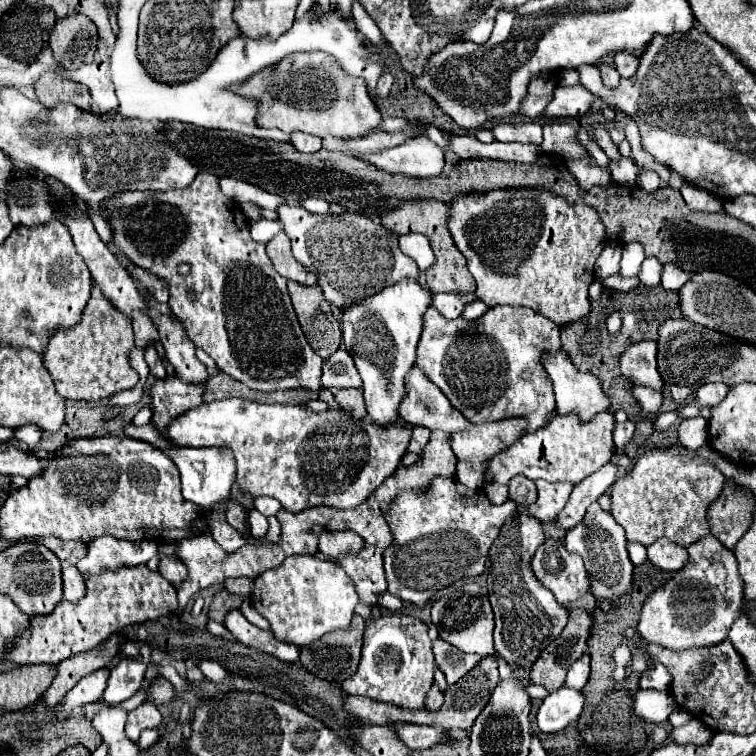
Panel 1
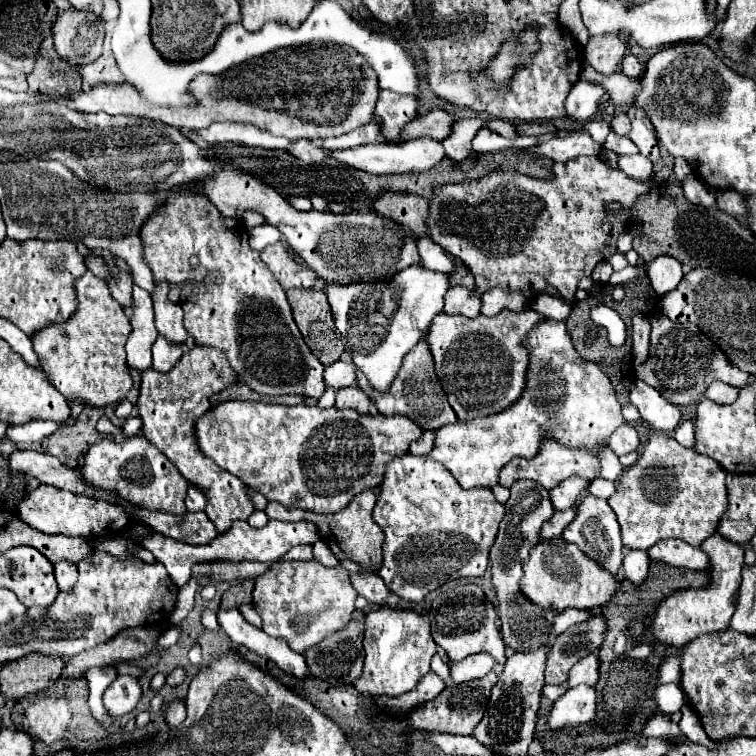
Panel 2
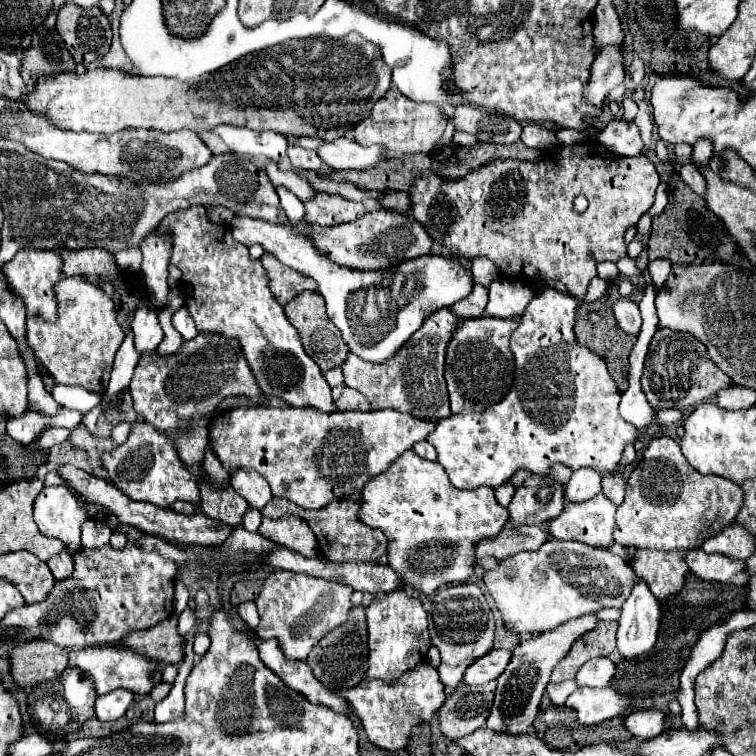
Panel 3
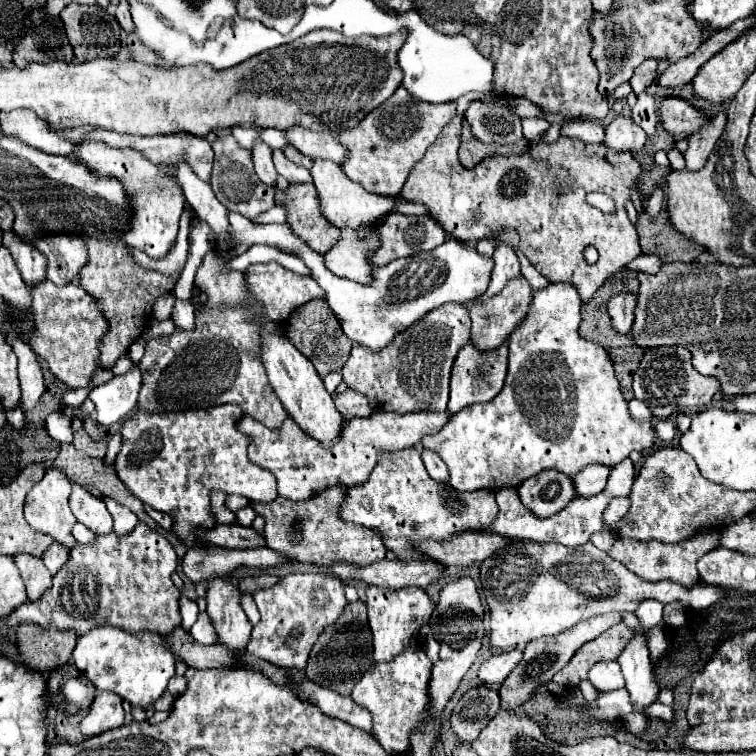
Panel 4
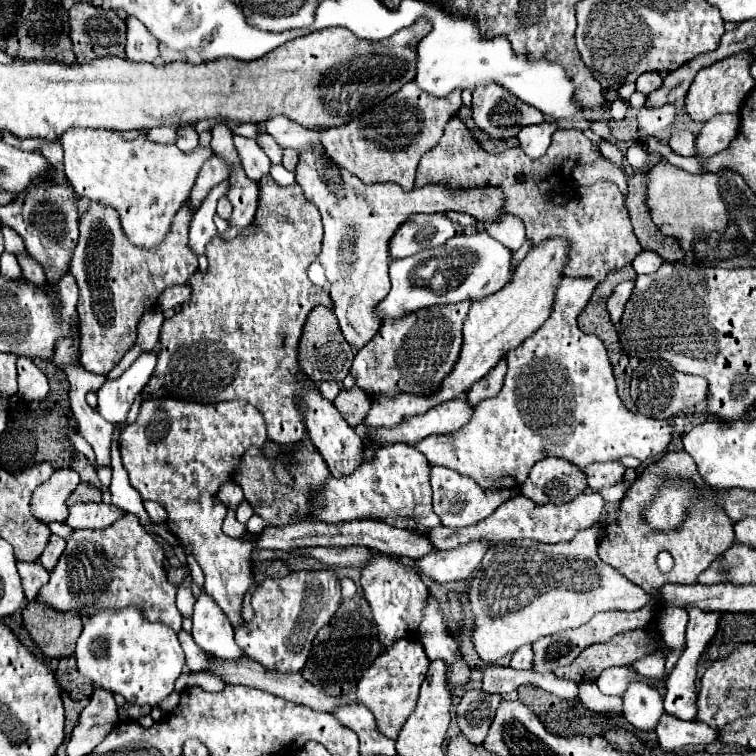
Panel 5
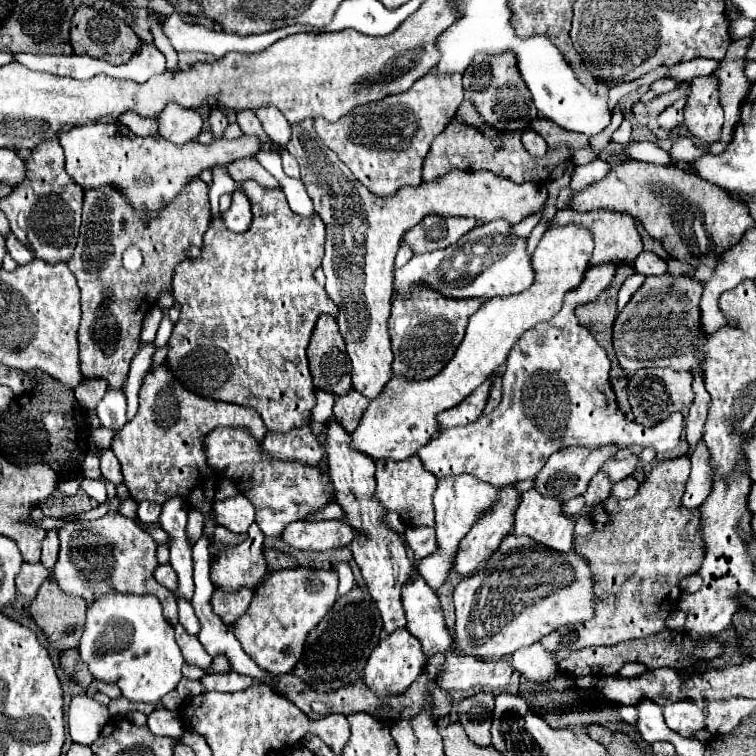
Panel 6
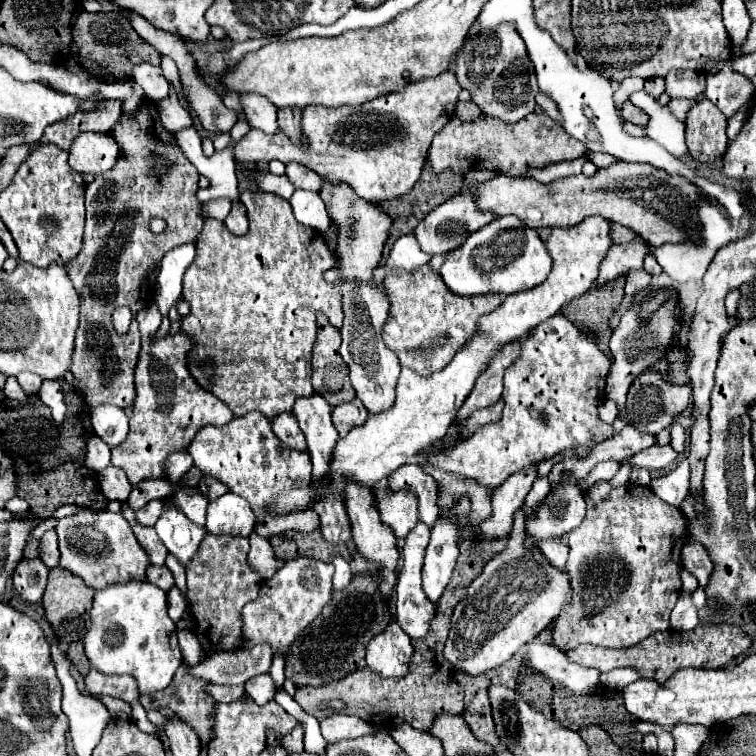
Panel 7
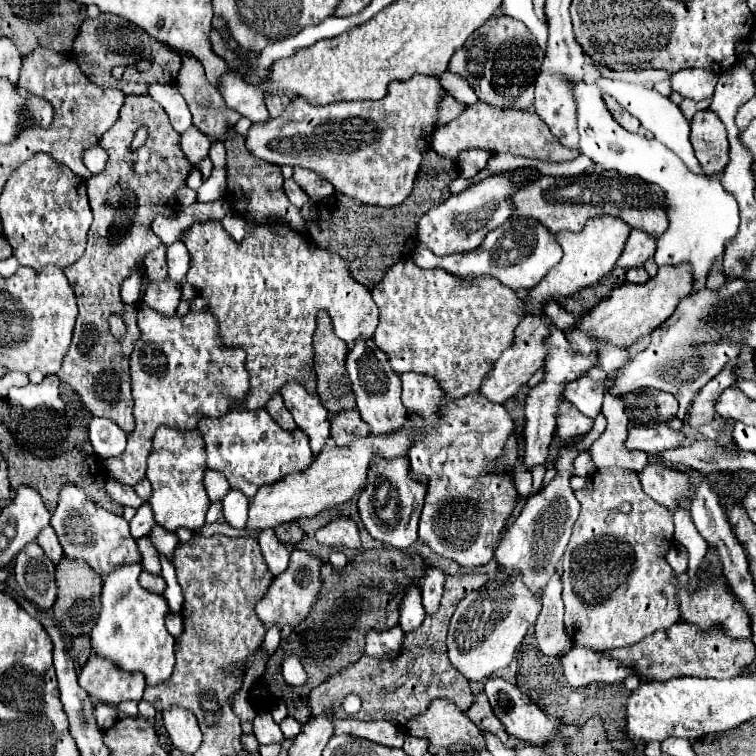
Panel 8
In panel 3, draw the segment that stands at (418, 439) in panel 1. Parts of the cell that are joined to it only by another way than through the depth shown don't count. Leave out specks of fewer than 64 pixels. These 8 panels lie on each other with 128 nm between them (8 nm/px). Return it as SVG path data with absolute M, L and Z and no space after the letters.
M426 440L418 442L418 444L414 446L414 452L416 452L420 458L426 458L426 460L430 460L430 462L436 462L436 450L434 450L434 446L432 446L430 442L426 442Z

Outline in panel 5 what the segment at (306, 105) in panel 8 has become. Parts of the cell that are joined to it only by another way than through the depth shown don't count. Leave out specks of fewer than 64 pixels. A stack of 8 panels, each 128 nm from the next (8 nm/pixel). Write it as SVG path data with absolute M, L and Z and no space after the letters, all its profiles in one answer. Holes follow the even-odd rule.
M408 82L396 94L388 96L348 124L322 128L320 142L338 166L348 168L364 184L396 182L404 186L404 190L412 190L420 158L424 152L436 146L444 134L446 122L462 106L460 94L462 90L458 88L446 98L436 98L418 88L414 82ZM70 128L60 136L60 144L64 148L64 172L70 184L74 186L80 198L108 202L116 206L122 218L122 228L128 240L134 246L152 248L164 240L164 234L170 230L170 222L174 214L180 210L182 202L188 198L200 166L214 154L210 146L196 146L190 152L182 152L174 144L158 144L146 136L138 136L134 140L122 138L116 130L94 130L94 128Z

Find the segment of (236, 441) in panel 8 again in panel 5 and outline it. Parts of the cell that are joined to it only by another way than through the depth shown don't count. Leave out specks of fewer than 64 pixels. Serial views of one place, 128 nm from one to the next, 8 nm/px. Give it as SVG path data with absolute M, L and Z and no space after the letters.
M386 444L374 452L374 458L364 462L354 474L344 478L328 478L328 482L314 492L312 516L322 522L348 522L366 516L380 516L386 524L404 530L426 534L440 526L432 512L430 466L424 454L408 444Z

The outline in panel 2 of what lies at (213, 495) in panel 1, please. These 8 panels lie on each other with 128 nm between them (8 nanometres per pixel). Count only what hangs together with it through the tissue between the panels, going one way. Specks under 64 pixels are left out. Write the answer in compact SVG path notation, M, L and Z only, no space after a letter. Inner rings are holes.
M102 416L97 423L97 430L106 435L112 435L116 442L120 439L124 439L124 435L121 429L116 429L116 427L111 423L108 417ZM190 486L188 496L186 496L186 510L188 512L200 512L200 510L204 510L204 506L206 506L204 494L198 492L194 486Z

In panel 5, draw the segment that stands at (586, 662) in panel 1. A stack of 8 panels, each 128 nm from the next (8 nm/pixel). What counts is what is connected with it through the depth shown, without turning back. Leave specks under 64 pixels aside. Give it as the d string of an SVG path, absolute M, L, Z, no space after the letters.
M608 668L608 670L604 670L604 672L598 676L596 684L598 684L598 688L600 688L602 694L622 696L622 694L626 692L628 684L630 684L630 682L636 682L636 680L640 680L640 682L644 682L644 684L648 684L648 686L658 688L658 680L644 678L644 676L638 678L638 674L636 674L632 668Z

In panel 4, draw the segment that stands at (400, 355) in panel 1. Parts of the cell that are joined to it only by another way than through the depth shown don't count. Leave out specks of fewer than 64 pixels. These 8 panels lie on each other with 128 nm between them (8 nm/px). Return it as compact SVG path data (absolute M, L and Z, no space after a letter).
M228 212L228 220L236 232L236 242L268 244L302 258L312 270L312 278L324 288L326 302L342 324L344 334L360 346L370 346L370 350L382 350L388 342L392 342L396 334L400 334L400 330L412 326L424 314L442 304L466 304L476 300L488 290L494 270L494 258L482 256L474 246L466 246L456 238L448 238L448 242L440 244L428 254L412 254L408 258L398 258L382 268L376 268L376 286L360 286L358 282L346 282L346 278L336 278L324 266L324 256L304 246L304 242L300 242L300 238L296 238L296 234L292 234L286 224L258 226L236 212Z

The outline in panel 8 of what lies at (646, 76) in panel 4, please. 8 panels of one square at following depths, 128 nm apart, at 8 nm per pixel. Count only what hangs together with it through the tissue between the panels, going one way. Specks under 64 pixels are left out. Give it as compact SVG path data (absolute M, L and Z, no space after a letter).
M692 68L692 70L680 70L672 76L672 90L692 100L712 98L716 84L718 84L718 76L708 70Z

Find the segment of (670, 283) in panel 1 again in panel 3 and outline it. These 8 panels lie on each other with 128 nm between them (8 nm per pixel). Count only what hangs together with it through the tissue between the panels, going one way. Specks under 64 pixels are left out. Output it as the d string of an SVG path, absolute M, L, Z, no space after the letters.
M652 260L648 264L648 272L650 272L650 278L652 278L652 282L654 282L656 288L664 286L664 282L666 282L666 278L670 274L670 268L672 268L672 264L664 262L664 260Z

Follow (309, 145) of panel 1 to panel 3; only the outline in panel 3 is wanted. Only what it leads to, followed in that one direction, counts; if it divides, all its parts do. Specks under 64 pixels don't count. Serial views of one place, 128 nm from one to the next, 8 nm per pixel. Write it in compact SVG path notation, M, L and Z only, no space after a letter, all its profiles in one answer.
M288 146L288 158L294 168L320 170L320 166L322 166L322 162L314 150L304 150L300 146Z

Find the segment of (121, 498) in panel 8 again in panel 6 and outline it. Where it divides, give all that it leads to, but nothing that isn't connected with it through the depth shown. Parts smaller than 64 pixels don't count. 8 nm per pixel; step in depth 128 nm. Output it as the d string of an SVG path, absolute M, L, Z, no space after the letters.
M104 450L102 456L100 456L100 470L102 470L102 476L106 482L112 482L114 486L122 484L124 482L124 476L120 472L120 462L114 458L112 450Z

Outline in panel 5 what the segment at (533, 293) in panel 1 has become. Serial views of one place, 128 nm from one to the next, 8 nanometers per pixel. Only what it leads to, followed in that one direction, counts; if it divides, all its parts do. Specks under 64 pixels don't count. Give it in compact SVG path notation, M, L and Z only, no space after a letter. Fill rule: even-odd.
M450 118L444 136L438 144L422 156L416 188L426 186L428 182L444 182L452 186L452 190L472 188L472 186L496 186L508 194L508 214L518 216L526 224L526 236L536 246L540 240L562 236L570 242L570 262L566 266L566 276L570 278L596 278L602 282L608 272L620 270L642 252L628 218L628 210L624 206L624 196L612 182L598 182L594 186L581 186L572 176L576 166L592 164L600 154L592 148L592 142L576 128L558 128L552 134L552 144L546 156L532 160L520 148L510 148L502 154L488 154L474 140L470 130L460 118ZM566 156L566 159L564 159ZM576 156L576 158L568 158ZM556 172L562 172L566 181L574 183L574 196L568 204L556 206L546 198L554 188L562 188ZM578 190L578 192L576 192Z

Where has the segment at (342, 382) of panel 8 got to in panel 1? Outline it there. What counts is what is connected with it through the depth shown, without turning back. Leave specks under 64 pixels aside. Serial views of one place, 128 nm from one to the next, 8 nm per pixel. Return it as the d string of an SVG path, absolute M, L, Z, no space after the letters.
M288 282L288 292L308 344L320 358L326 360L340 348L342 330L330 304L324 300L320 286L300 286L296 282Z

